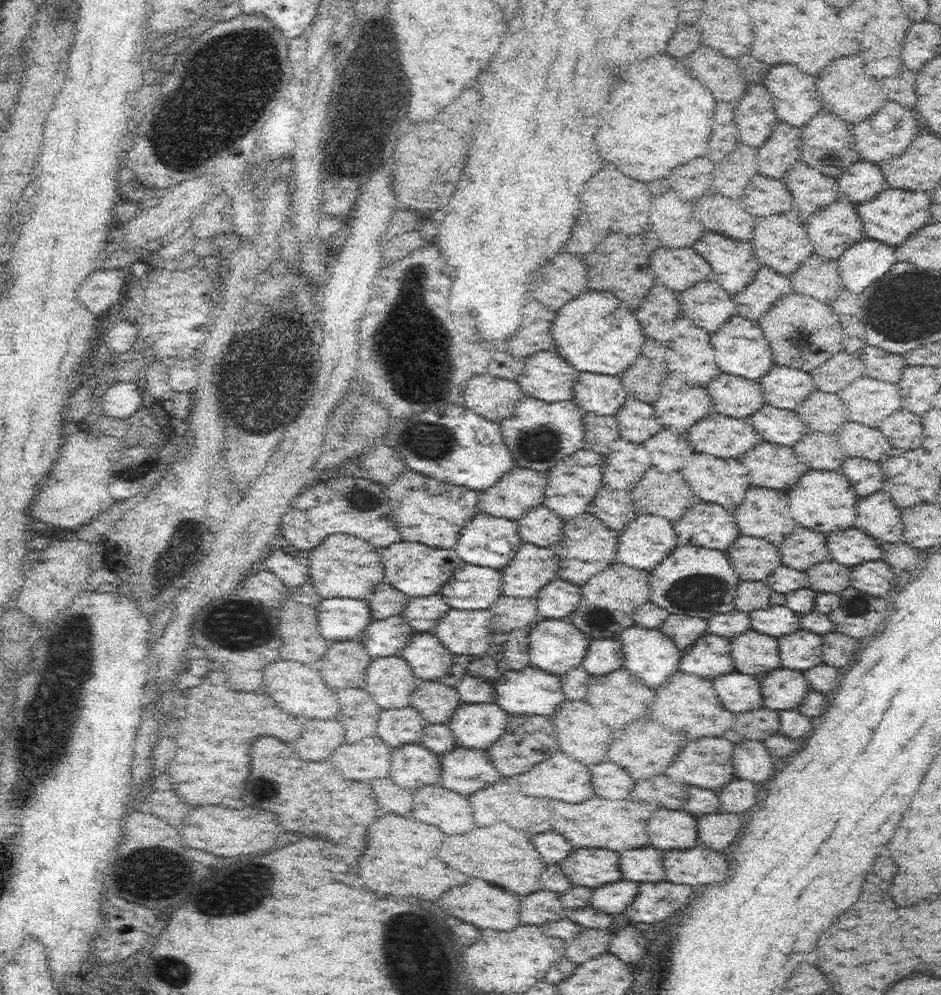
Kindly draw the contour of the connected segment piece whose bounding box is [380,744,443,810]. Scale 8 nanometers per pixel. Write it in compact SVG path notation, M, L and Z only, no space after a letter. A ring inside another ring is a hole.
M411 744L394 750L394 758L390 760L388 774L380 774L380 778L394 780L394 784L404 786L404 810L414 804L414 792L428 784L438 784L442 772L443 755L432 752L422 744Z

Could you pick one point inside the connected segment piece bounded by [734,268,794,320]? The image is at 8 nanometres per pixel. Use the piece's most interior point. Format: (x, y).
(758, 299)

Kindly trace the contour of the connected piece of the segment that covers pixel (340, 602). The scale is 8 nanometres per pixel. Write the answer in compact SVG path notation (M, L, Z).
M328 598L317 607L320 631L330 644L336 640L362 638L374 621L367 600Z

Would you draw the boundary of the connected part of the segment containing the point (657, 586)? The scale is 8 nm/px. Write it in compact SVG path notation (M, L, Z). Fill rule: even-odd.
M688 545L677 546L675 550L666 562L662 562L662 566L656 566L652 572L652 601L669 614L700 617L708 621L718 614L734 611L741 580L726 554Z

